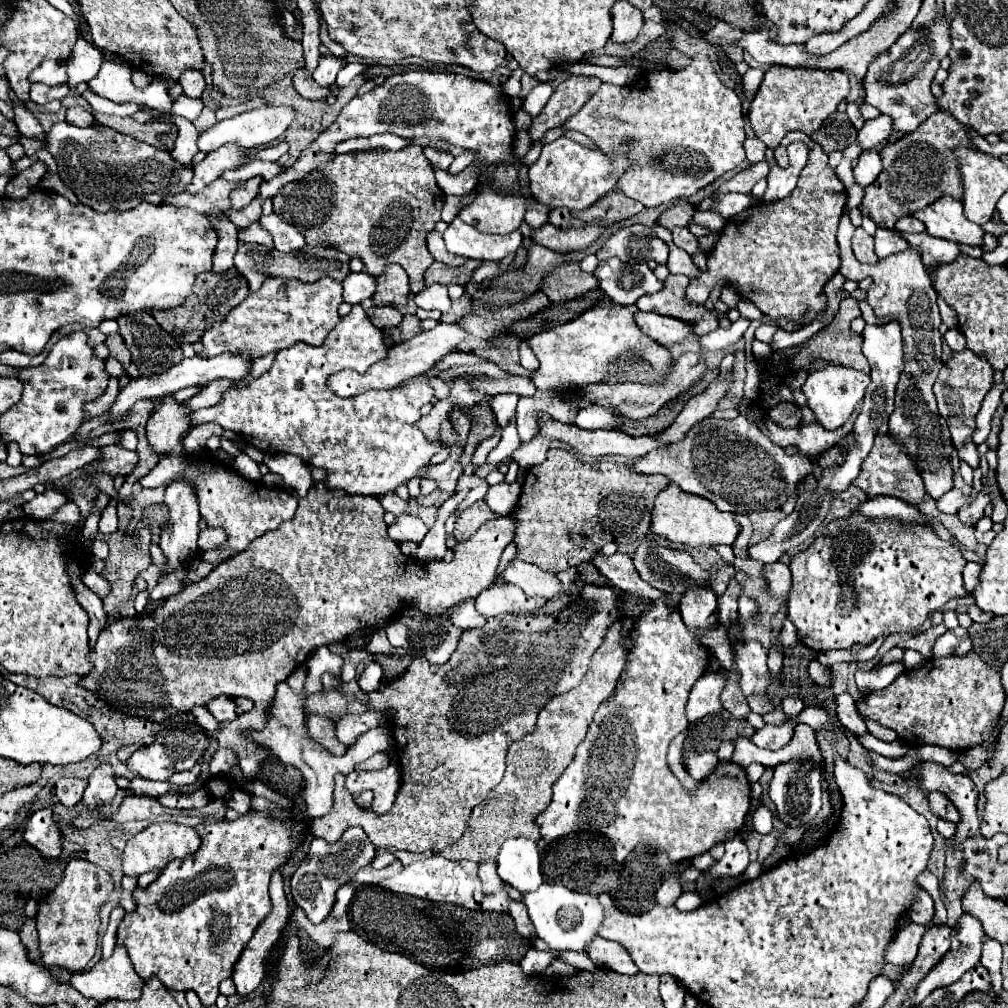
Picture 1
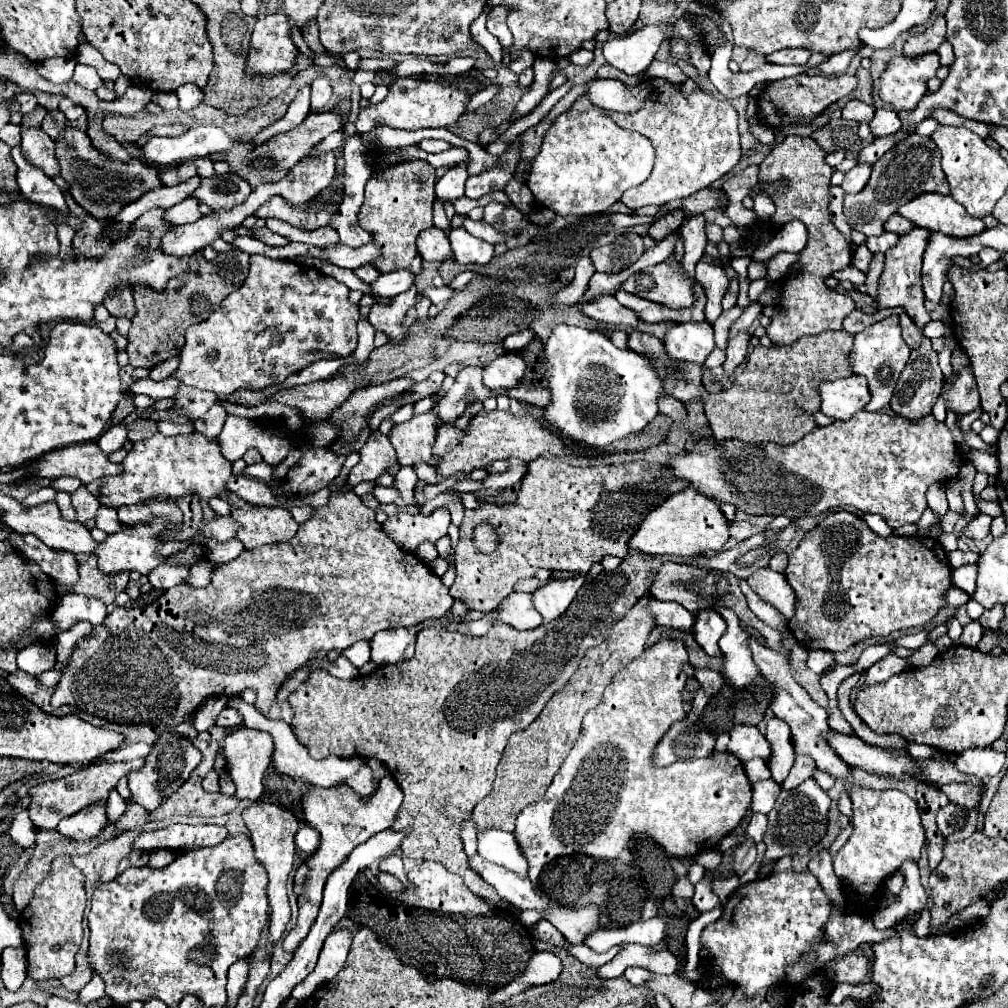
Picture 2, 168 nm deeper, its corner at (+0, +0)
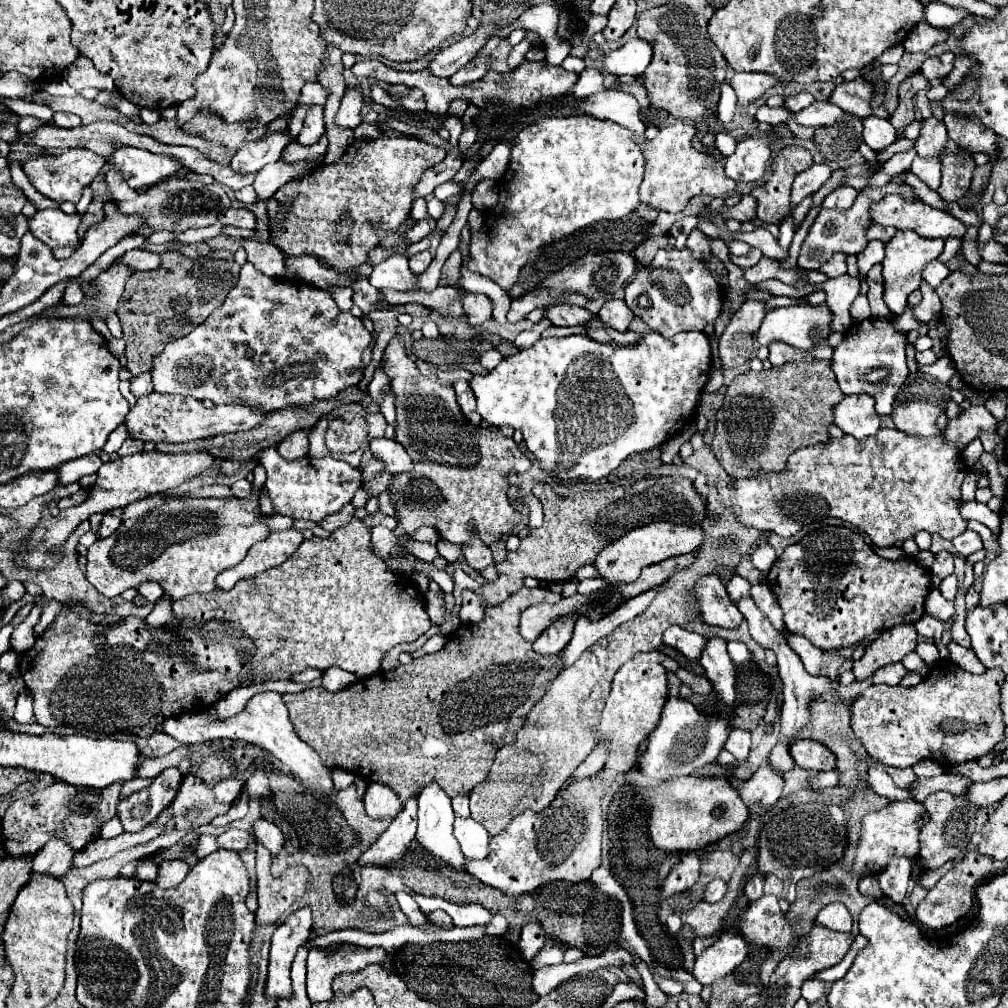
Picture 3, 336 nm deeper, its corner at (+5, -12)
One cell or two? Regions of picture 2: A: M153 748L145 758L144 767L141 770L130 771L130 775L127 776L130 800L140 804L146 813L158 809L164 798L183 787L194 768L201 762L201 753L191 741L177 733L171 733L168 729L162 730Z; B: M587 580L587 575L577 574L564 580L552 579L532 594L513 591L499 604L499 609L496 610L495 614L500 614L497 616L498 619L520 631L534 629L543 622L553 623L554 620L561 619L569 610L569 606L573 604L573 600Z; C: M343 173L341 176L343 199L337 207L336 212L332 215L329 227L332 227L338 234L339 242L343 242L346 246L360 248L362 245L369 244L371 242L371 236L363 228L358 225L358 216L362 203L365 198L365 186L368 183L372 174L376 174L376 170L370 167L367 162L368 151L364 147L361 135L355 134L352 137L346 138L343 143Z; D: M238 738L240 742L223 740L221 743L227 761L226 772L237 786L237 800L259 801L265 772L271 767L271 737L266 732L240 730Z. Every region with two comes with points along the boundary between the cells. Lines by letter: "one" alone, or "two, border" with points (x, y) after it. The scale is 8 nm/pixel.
A: one
B: two, border (532, 594), (533, 606), (541, 615), (543, 621)
C: one
D: one

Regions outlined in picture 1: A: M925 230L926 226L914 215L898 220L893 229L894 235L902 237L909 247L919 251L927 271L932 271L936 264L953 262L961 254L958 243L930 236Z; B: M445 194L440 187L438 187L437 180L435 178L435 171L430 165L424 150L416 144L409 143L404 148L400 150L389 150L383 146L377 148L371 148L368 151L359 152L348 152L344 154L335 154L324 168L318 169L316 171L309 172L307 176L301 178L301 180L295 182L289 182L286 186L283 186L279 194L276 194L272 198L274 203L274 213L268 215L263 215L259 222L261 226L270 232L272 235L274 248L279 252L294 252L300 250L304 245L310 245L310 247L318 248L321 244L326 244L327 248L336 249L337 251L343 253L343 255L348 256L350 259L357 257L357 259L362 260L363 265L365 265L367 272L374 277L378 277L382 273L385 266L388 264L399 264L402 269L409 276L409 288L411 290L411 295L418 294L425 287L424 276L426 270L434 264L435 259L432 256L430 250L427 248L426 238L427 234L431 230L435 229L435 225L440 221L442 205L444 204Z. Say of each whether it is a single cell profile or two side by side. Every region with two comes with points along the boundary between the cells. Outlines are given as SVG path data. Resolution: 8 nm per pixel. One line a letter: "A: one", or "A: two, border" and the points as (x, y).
A: two, border (894, 229), (908, 232), (924, 231)
B: two, border (274, 213), (291, 223), (307, 244)

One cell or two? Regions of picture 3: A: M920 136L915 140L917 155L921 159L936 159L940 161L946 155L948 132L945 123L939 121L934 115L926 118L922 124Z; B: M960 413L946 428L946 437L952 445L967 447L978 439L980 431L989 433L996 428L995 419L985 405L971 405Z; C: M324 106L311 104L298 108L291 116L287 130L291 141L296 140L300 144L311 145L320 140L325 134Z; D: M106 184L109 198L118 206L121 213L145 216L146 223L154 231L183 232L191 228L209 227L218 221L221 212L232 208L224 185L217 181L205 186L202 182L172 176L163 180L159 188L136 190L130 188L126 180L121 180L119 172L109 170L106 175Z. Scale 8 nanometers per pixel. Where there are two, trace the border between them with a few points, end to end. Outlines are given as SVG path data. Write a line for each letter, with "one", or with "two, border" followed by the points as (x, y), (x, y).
A: one
B: one
C: two, border (309, 105), (303, 122), (296, 139)
D: one

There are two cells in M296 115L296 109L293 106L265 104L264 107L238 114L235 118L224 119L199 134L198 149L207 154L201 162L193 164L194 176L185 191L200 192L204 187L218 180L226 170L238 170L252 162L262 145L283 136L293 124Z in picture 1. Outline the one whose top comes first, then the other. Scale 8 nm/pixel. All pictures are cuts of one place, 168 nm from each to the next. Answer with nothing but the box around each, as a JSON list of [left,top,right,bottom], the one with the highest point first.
[[198,104,296,153],[185,143,259,193]]

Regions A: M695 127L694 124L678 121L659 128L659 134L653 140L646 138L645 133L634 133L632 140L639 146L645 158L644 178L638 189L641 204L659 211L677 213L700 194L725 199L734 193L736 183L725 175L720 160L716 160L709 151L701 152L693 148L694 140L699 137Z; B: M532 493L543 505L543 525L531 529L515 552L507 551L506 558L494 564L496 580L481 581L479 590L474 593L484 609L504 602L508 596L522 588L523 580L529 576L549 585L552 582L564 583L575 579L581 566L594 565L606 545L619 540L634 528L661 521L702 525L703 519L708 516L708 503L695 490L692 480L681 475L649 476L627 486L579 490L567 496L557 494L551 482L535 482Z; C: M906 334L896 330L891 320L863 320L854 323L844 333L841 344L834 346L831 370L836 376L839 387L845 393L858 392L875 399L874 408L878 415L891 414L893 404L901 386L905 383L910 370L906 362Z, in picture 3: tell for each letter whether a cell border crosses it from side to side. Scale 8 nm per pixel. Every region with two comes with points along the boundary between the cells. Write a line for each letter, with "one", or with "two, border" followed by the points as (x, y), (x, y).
A: one
B: one
C: one

